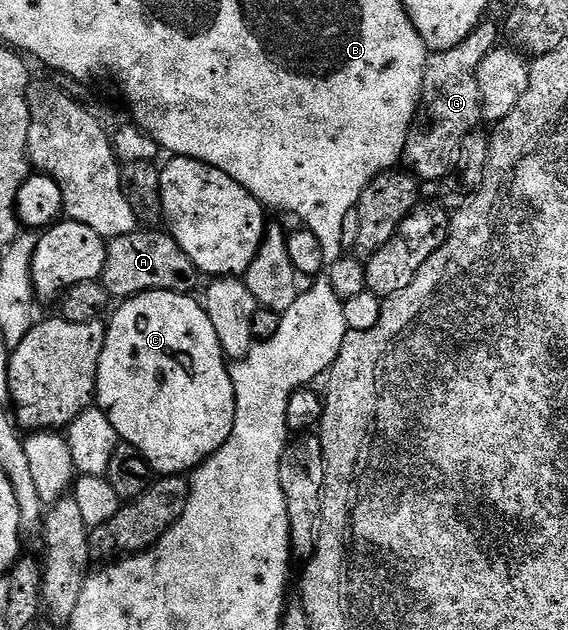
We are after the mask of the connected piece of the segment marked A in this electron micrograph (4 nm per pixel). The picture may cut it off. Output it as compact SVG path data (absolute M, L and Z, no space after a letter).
M138 230L131 234L114 236L107 244L107 262L101 271L101 283L110 297L128 298L140 292L183 292L194 291L199 273L197 267L183 254L168 231Z

